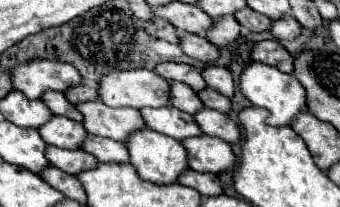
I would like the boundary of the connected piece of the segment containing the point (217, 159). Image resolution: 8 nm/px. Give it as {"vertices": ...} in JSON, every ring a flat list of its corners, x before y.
{"vertices":[[191,137,183,141,185,149,189,151,189,167,201,173,225,173,237,167,237,157,229,143,217,137]]}

